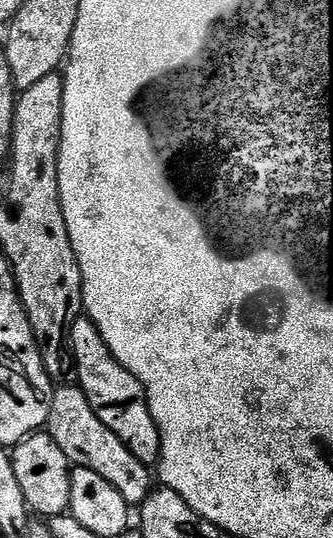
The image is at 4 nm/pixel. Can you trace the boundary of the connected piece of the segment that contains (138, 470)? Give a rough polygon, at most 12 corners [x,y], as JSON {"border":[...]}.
{"border":[[77,386],[56,387],[45,428],[74,467],[127,505],[152,469],[97,418]]}

